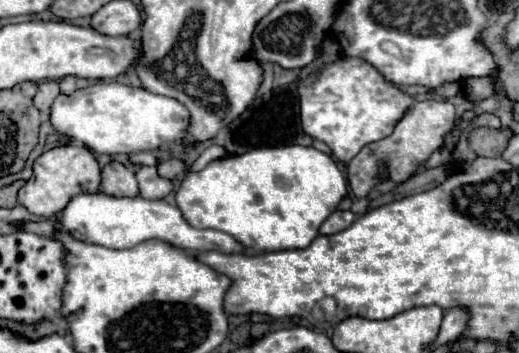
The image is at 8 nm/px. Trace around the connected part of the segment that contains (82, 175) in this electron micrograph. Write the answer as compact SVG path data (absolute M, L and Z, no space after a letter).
M67 144L43 152L33 162L33 176L19 190L17 200L31 214L41 218L53 218L67 206L67 200L71 196L77 196L79 192L99 192L99 186L101 186L101 168L93 152L89 152L89 148L85 146Z

